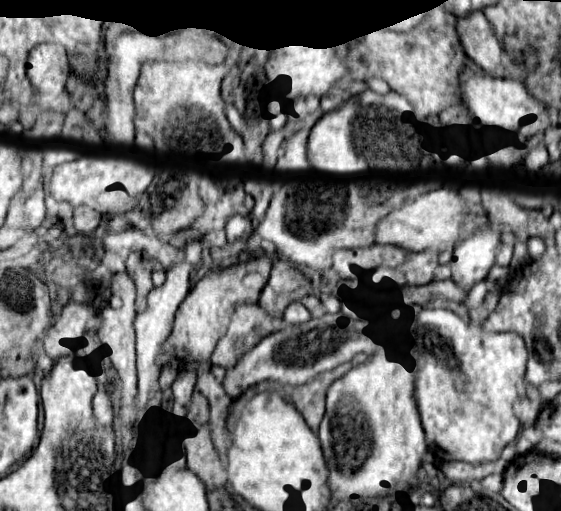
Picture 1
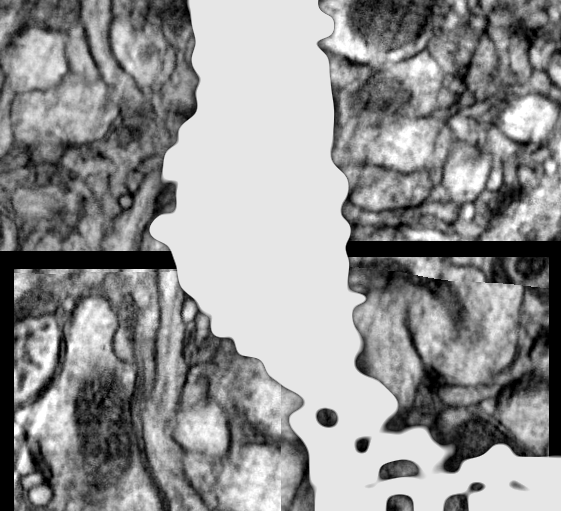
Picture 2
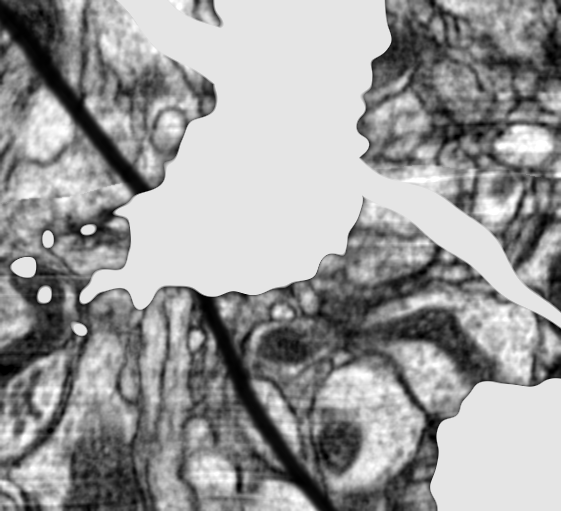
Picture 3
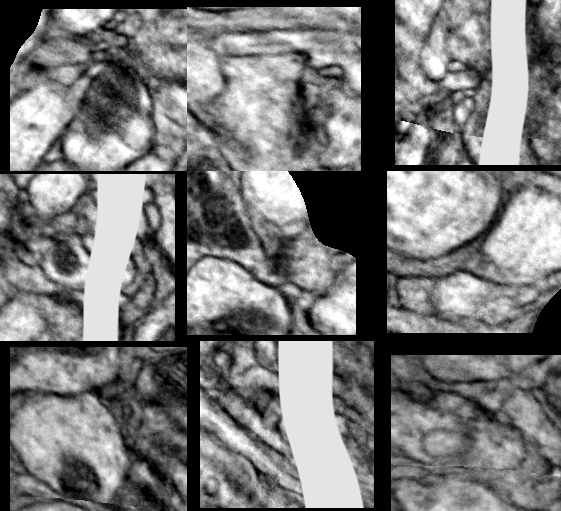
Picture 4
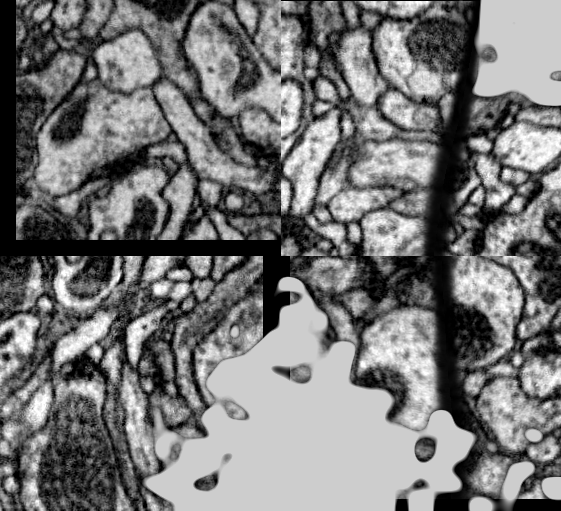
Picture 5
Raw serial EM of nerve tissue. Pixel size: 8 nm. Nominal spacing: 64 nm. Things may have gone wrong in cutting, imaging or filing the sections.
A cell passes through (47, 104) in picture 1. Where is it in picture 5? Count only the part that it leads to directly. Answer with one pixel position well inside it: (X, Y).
(70, 8)

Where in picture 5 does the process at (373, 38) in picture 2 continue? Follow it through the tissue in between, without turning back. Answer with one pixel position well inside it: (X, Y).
(423, 59)

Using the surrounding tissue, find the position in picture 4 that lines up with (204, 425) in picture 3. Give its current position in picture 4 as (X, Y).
(408, 279)

